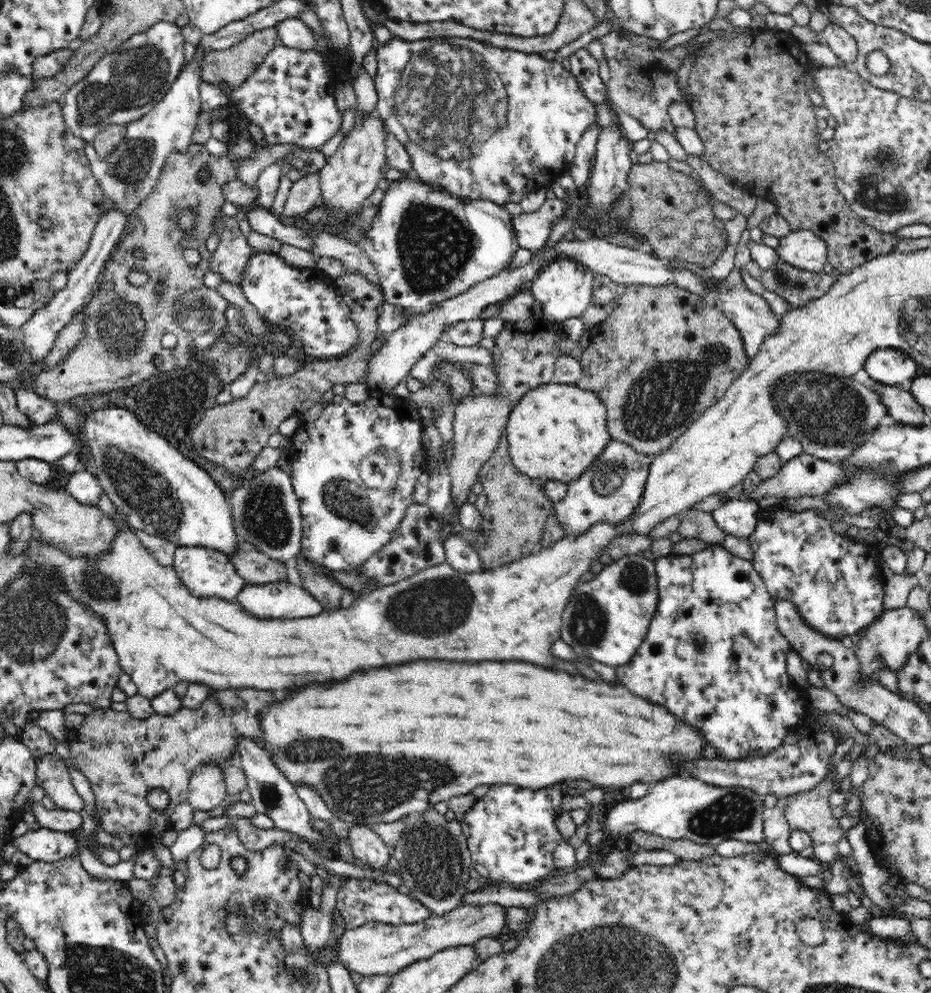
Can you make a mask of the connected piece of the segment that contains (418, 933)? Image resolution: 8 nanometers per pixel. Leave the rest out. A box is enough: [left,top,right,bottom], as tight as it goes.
[338,904,506,976]

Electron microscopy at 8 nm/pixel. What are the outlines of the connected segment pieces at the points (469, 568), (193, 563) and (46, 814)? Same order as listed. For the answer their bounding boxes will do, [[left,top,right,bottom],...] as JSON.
[[443,534,482,573],[173,546,247,601],[30,802,83,833]]

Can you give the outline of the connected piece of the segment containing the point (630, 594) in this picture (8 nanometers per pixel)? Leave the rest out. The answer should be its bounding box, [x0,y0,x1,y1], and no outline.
[561,554,658,666]

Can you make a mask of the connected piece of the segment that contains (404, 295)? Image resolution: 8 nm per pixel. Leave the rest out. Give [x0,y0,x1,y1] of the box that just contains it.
[361,172,519,315]

